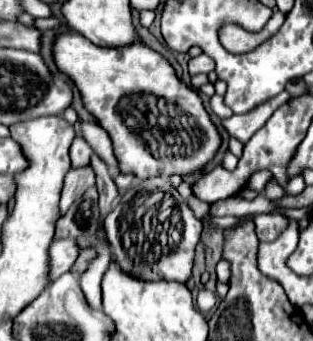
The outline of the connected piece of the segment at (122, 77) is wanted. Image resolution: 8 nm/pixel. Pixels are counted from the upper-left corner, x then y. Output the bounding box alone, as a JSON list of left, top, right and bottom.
[52,32,220,180]

